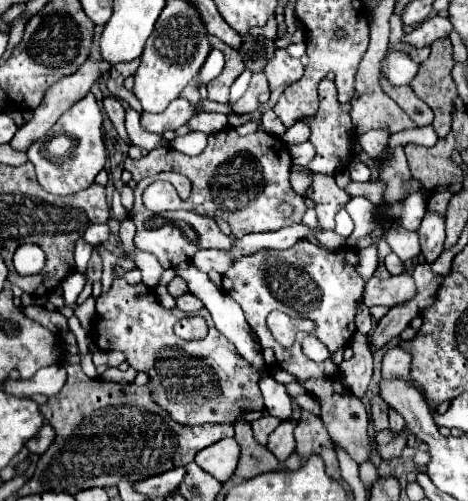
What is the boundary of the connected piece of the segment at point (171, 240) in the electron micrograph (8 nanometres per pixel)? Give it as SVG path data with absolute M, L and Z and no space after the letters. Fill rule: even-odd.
M159 173L159 175L147 177L137 183L135 207L133 207L133 221L137 221L137 233L135 233L135 247L137 249L153 253L159 259L163 269L175 267L179 261L185 261L185 257L191 259L195 255L195 251L199 251L199 249L221 249L221 251L231 249L231 237L221 233L215 219L211 219L211 217L203 217L193 211L165 211L165 213L147 211L145 205L141 203L141 193L153 181L169 181L173 187L177 187L177 191L191 191L189 179L183 175L177 175L177 173Z

